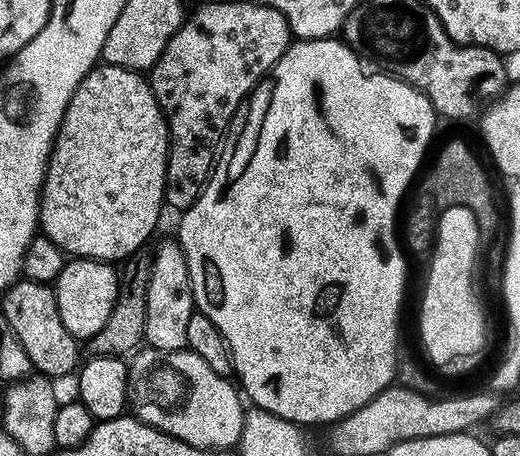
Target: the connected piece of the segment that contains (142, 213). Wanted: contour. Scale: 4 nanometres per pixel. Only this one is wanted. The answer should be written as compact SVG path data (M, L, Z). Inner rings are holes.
M106 63L96 64L95 68L90 69L85 75L85 79L81 79L81 83L77 87L77 91L73 91L73 99L69 99L67 104L67 110L63 116L63 122L59 128L59 134L55 136L55 146L51 148L51 158L47 160L47 173L43 177L43 193L39 197L39 224L38 228L43 232L49 239L53 239L53 243L57 243L57 247L61 247L63 252L70 255L72 258L77 257L88 257L94 261L106 261L108 263L119 263L124 259L131 257L132 254L138 254L143 244L151 237L151 232L159 225L159 212L165 209L165 198L163 195L163 189L167 185L167 154L169 152L169 134L167 131L167 121L163 118L163 112L161 107L157 103L157 99L153 95L151 90L151 82L142 72L134 69L126 69L125 67L117 67L116 65L108 65Z

